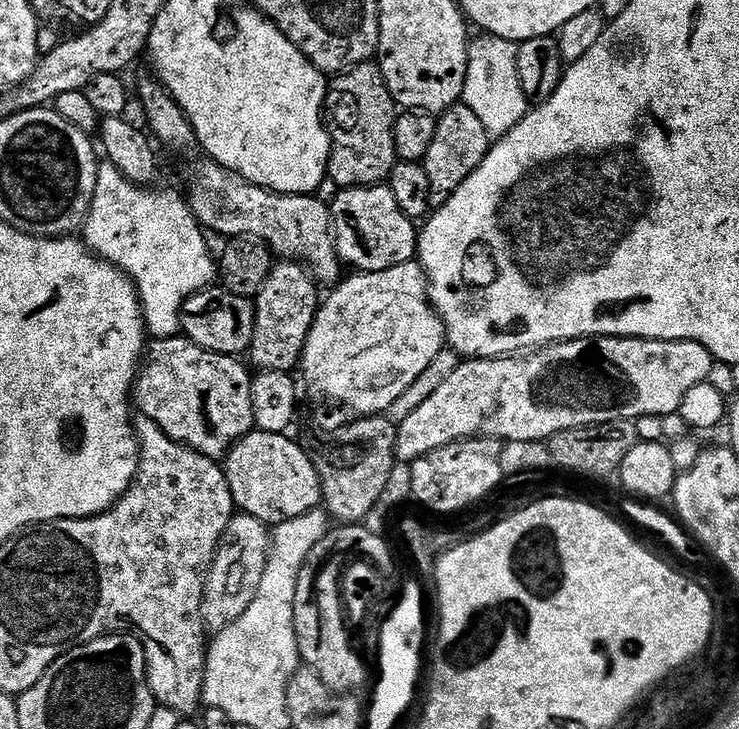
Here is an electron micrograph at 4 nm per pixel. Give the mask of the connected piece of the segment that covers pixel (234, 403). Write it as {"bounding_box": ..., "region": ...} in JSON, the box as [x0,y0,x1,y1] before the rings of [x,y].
{"bounding_box":[134,335,256,458],"region":[[[183,335],[171,336],[165,340],[153,339],[146,348],[146,359],[143,361],[142,367],[136,377],[134,385],[134,404],[138,409],[139,415],[150,418],[156,425],[165,432],[174,442],[185,444],[187,448],[192,448],[196,452],[201,452],[204,456],[213,458],[223,458],[238,443],[247,432],[253,431],[256,419],[254,418],[254,410],[252,409],[252,381],[253,373],[248,373],[246,369],[240,365],[241,361],[234,356],[223,356],[217,352],[211,352],[205,348],[198,347],[191,340]]]}

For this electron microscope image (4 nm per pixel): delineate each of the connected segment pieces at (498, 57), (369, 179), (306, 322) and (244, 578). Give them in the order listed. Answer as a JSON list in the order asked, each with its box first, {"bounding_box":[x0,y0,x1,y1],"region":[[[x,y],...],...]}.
[{"bounding_box":[462,34,530,137],"region":[[[480,34],[468,46],[468,65],[462,102],[478,114],[482,126],[486,126],[489,137],[504,136],[530,110],[522,82],[518,78],[518,44],[515,40]]]},{"bounding_box":[326,63,398,190],"region":[[[379,63],[359,64],[337,75],[328,85],[326,104],[333,112],[332,124],[330,120],[332,157],[328,160],[327,179],[333,180],[340,190],[384,184],[398,163],[394,146],[398,107]]]},{"bounding_box":[250,262,322,373],"region":[[[280,262],[273,267],[262,290],[254,298],[256,321],[250,357],[257,364],[257,369],[291,373],[299,365],[304,354],[304,343],[322,303],[322,292],[319,290],[317,281],[303,264]]]},{"bounding_box":[201,512,271,632],"region":[[[241,512],[233,515],[220,539],[220,545],[204,585],[201,616],[209,631],[220,632],[246,612],[247,606],[250,606],[258,592],[259,583],[262,582],[270,548],[271,533],[267,525]]]}]

